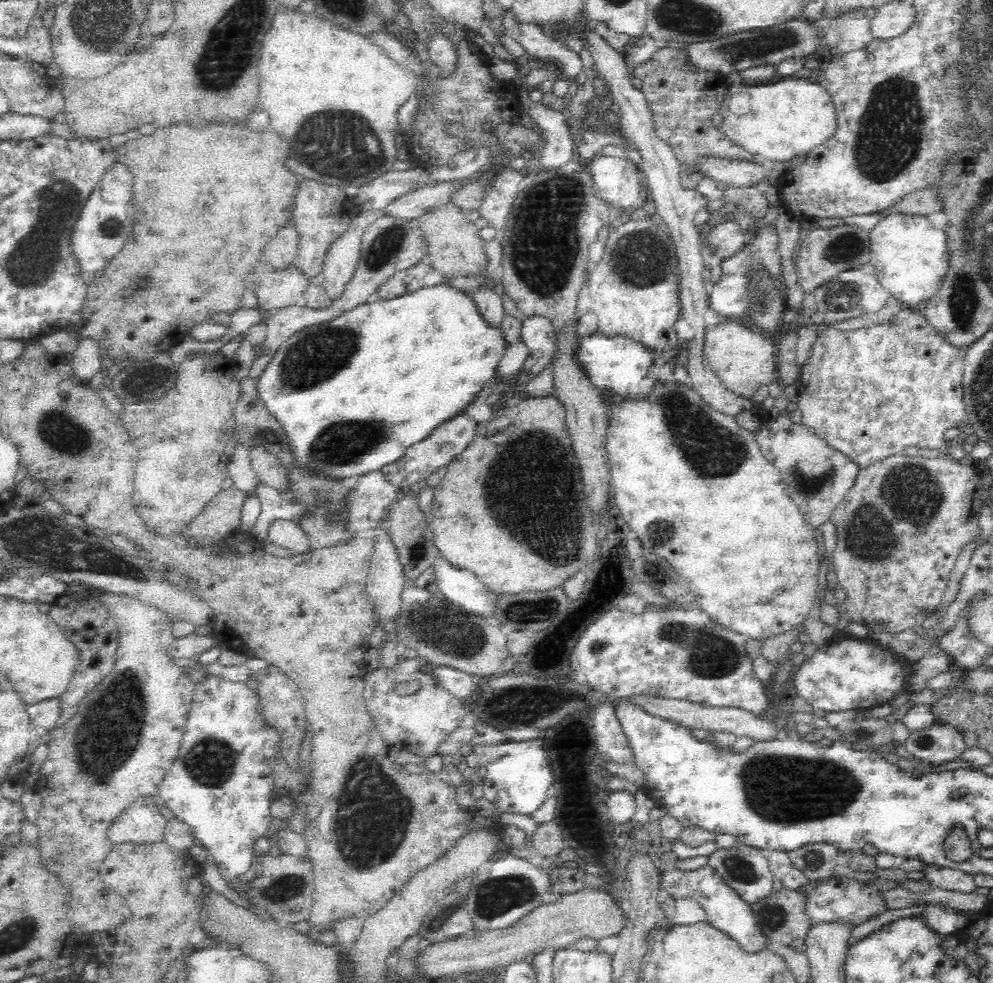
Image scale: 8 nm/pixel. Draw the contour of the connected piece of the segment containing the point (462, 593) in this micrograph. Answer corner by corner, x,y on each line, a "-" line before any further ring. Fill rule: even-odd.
440,553
430,570
434,574
440,596
447,602
478,615
484,612
484,616
488,616
486,612
490,612
490,608
496,608
488,598
488,590
482,588
472,572
453,566
-
472,594
474,598
470,598

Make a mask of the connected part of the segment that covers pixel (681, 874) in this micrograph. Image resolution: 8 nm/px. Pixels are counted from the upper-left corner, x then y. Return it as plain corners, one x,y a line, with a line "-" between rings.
708,865
700,867
692,872
667,868
659,877
659,887
662,894
670,898
688,898
697,902
704,908
708,915
708,922
713,927
726,933
738,948
746,954
760,954
764,950
773,949
764,931
757,925
751,906
738,893
730,888
723,878
716,874

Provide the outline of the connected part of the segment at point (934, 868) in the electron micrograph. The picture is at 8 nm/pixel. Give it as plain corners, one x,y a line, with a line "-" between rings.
926,865
922,874
924,874
924,878
928,880
930,886
937,886
937,888
944,890
970,894
976,888
974,875
964,871
939,867
938,865

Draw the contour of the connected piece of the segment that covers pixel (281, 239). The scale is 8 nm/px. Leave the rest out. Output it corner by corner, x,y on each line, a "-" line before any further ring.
282,226
278,234
272,238
272,242
264,248
264,254
268,256
266,262
279,268
286,268
292,264
298,256
298,231
292,226

